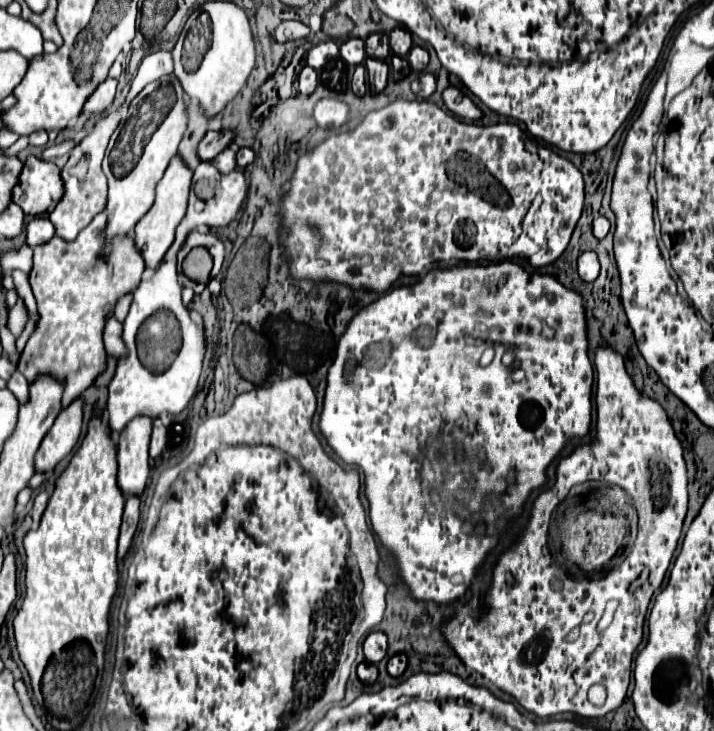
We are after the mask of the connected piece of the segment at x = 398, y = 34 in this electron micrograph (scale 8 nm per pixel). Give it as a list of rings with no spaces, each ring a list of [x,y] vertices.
[[[396,27],[390,33],[390,47],[392,47],[392,53],[398,57],[408,55],[408,51],[412,49],[412,35],[404,27]]]

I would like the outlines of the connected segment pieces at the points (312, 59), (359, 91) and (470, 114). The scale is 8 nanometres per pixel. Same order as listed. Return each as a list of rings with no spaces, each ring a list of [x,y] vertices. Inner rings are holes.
[[[324,41],[324,43],[334,43],[334,47],[330,45],[330,47],[312,47],[310,51],[308,51],[308,59],[306,59],[306,63],[310,65],[310,67],[314,67],[314,69],[322,69],[324,67],[324,59],[334,59],[334,57],[340,57],[340,53],[338,53],[338,43],[336,41]]]
[[[363,64],[358,65],[353,73],[351,89],[360,97],[367,93],[367,71]]]
[[[448,87],[442,97],[444,97],[446,107],[454,115],[458,115],[458,117],[462,117],[466,121],[478,121],[478,119],[482,119],[482,111],[474,105],[474,101],[470,97],[462,95],[456,87]]]

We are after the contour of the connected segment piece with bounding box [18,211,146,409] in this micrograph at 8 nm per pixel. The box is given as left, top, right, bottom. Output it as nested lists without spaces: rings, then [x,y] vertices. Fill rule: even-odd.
[[[106,211],[96,215],[72,243],[54,237],[34,249],[30,285],[38,303],[40,321],[20,355],[18,371],[28,379],[28,383],[32,383],[36,375],[56,375],[56,379],[64,379],[62,409],[80,397],[80,393],[84,393],[106,369],[108,355],[102,343],[104,323],[112,317],[118,299],[138,287],[146,269],[144,257],[134,243],[134,233],[130,231],[128,235],[108,239],[108,235],[104,235],[104,227]],[[100,251],[108,251],[108,259],[104,259],[104,263],[96,263],[96,259],[100,259]]]

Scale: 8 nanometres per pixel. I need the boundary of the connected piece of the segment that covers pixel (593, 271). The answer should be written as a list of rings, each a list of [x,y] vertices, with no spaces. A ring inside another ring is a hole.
[[[584,251],[578,257],[578,273],[586,283],[592,283],[600,273],[600,261],[594,251]]]

